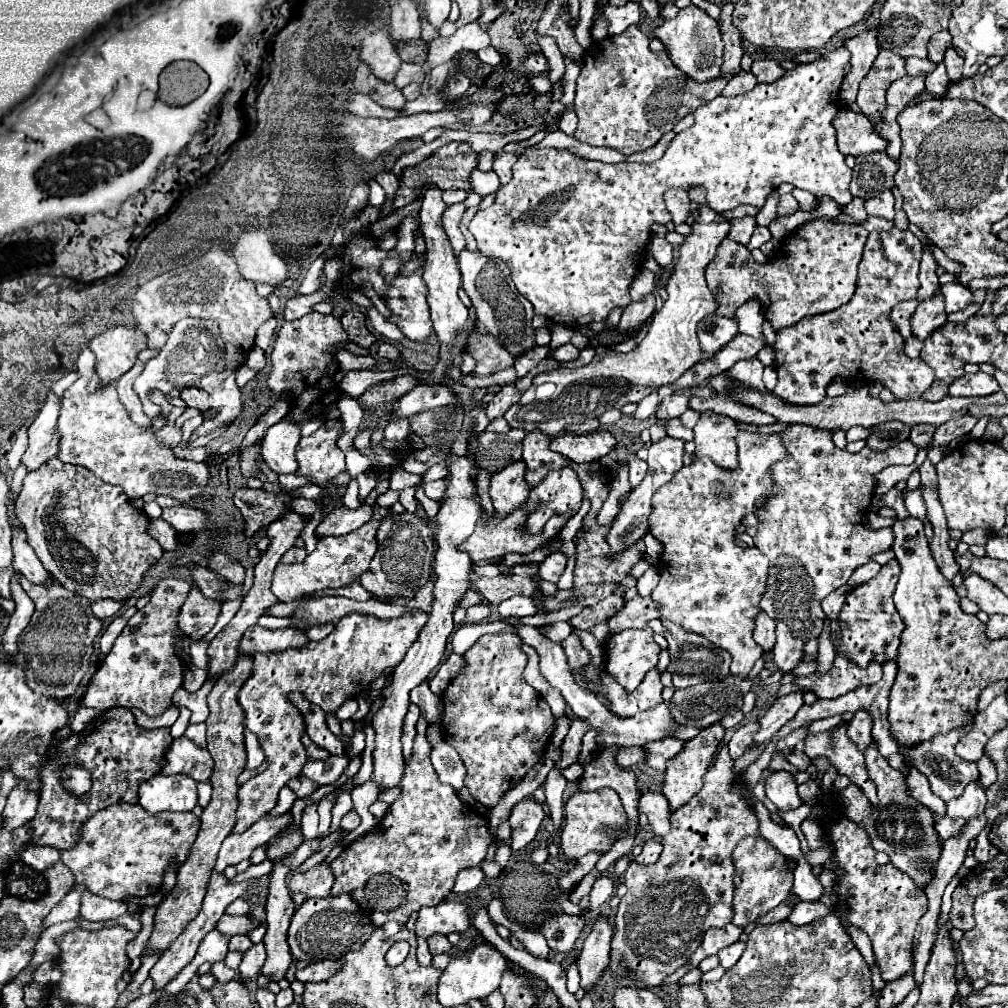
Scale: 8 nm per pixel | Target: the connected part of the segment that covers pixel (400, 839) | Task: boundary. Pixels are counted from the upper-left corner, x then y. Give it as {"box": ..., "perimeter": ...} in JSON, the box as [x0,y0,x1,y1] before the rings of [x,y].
{"box":[330,719,502,927],"perimeter":[[[418,719],[416,725],[418,733],[414,739],[412,759],[406,763],[404,779],[398,785],[402,789],[402,795],[390,805],[384,819],[370,833],[346,845],[340,857],[336,857],[330,863],[330,871],[334,875],[332,895],[336,897],[342,893],[352,895],[352,899],[360,905],[360,909],[364,909],[370,915],[374,927],[382,927],[388,921],[398,921],[400,925],[404,925],[412,917],[412,913],[418,911],[420,907],[438,905],[452,891],[458,871],[480,865],[486,859],[488,847],[492,843],[502,845],[502,841],[492,837],[492,833],[488,831],[486,817],[480,815],[470,805],[462,803],[452,785],[442,783],[438,779],[438,773],[430,763],[432,745],[426,741],[426,729],[428,723],[424,723],[424,719]]]}

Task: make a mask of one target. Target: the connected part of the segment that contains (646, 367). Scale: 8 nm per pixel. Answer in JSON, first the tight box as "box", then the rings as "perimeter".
{"box":[504,205,730,437],"perimeter":[[[708,205],[700,207],[700,217],[694,221],[692,225],[692,233],[686,237],[684,245],[680,247],[680,257],[678,263],[674,267],[674,273],[666,285],[668,291],[668,299],[664,303],[664,307],[654,313],[652,317],[652,325],[646,333],[646,337],[638,343],[638,347],[630,353],[616,353],[616,351],[604,351],[600,355],[594,355],[590,365],[578,367],[578,369],[556,369],[552,373],[540,373],[534,377],[532,387],[522,393],[520,403],[516,407],[510,407],[508,413],[504,415],[504,419],[516,427],[516,423],[524,429],[524,431],[534,431],[540,429],[546,435],[558,437],[564,435],[566,427],[572,423],[584,423],[588,419],[598,419],[604,411],[616,407],[622,409],[628,403],[638,403],[640,399],[644,399],[646,395],[650,395],[652,391],[656,391],[662,385],[670,385],[674,383],[686,369],[690,369],[694,363],[700,361],[700,345],[696,339],[696,323],[714,313],[716,311],[716,301],[714,295],[708,291],[706,287],[706,279],[704,279],[704,267],[708,265],[708,261],[712,261],[712,255],[716,251],[716,247],[720,245],[720,241],[728,235],[730,231],[730,221],[726,217],[722,217],[722,213],[712,211]]]}

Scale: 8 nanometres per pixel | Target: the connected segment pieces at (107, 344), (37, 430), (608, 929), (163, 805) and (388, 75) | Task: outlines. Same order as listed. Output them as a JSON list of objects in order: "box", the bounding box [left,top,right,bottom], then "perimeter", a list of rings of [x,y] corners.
[{"box":[90,327,146,385],"perimeter":[[[114,327],[90,341],[90,349],[96,355],[96,373],[102,385],[110,385],[124,375],[138,359],[138,353],[146,349],[144,333],[126,327]]]},{"box":[22,393,60,471],"perimeter":[[[48,393],[48,399],[40,413],[36,415],[34,423],[28,429],[28,447],[22,455],[22,465],[28,471],[36,471],[42,463],[46,463],[50,457],[58,455],[58,431],[56,431],[56,419],[58,419],[60,399],[52,393]]]},{"box":[578,917,612,987],"perimeter":[[[596,917],[592,923],[592,931],[586,937],[582,951],[578,955],[578,969],[580,969],[580,987],[592,987],[606,965],[610,963],[610,941],[612,941],[612,925],[606,917]]]},{"box":[140,775,198,811],"perimeter":[[[162,775],[140,783],[140,805],[146,811],[192,811],[198,803],[196,781],[188,775]]]},{"box":[362,29,400,81],"perimeter":[[[380,29],[376,33],[372,33],[370,37],[366,37],[362,41],[362,55],[364,63],[370,65],[372,73],[380,79],[380,81],[394,81],[398,69],[400,69],[400,57],[396,53],[396,47],[388,35],[388,29]]]}]

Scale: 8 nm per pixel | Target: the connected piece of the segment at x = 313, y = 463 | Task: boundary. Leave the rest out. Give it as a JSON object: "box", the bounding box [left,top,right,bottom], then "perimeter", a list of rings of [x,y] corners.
{"box":[296,427,346,503],"perimeter":[[[320,427],[316,433],[302,437],[296,447],[296,461],[300,465],[296,475],[306,475],[324,487],[322,503],[326,503],[328,495],[336,495],[336,491],[328,487],[328,479],[346,469],[344,451],[336,445],[336,431]]]}

